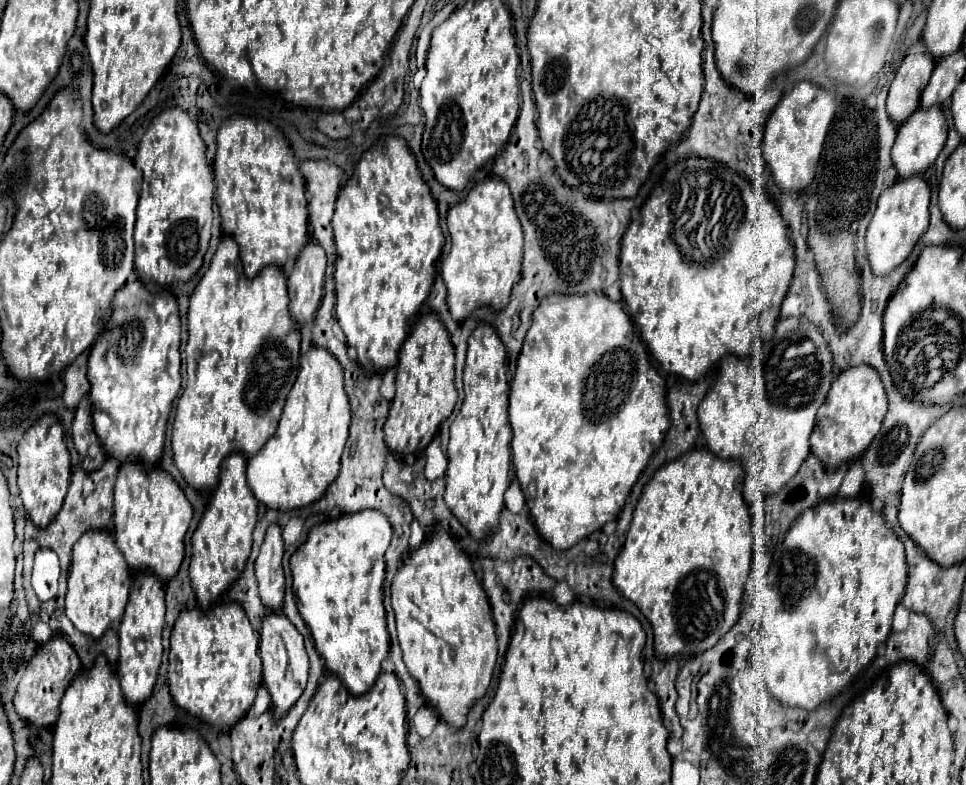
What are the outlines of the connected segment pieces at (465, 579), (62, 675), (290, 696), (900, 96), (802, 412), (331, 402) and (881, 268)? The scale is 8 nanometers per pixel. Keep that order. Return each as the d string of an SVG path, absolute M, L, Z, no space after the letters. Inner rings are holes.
M437 528L431 538L405 556L391 584L391 604L395 610L399 644L409 674L413 680L417 680L427 704L439 712L439 718L447 720L455 728L461 728L471 704L485 694L491 682L497 660L497 636L485 590L475 576L471 560L463 550L459 550L451 532Z
M53 636L51 640L41 644L19 682L19 690L15 696L15 710L19 718L35 726L53 726L59 716L61 696L69 682L79 674L79 670L81 670L79 656L63 636Z
M265 612L261 618L261 632L259 632L259 650L263 658L263 684L267 686L271 700L273 700L273 712L275 718L281 718L293 702L301 696L307 674L309 674L309 660L303 646L303 636L297 632L293 622L283 612Z
M917 40L907 48L907 54L891 82L887 96L887 114L901 124L911 112L919 106L921 92L929 82L929 76L935 68L935 60L927 56L923 40Z
M779 318L773 340L761 344L755 356L725 356L719 364L717 380L699 404L697 416L707 440L707 448L719 458L743 458L747 466L745 500L759 504L765 496L781 490L809 456L809 436L815 426L815 414L825 402L833 382L833 358L823 332L805 318Z
M311 346L301 356L299 376L287 394L275 436L247 462L247 484L255 498L281 512L319 500L339 472L349 422L351 408L343 388L343 368L329 350Z
M911 176L909 180L897 180L897 184L889 186L881 192L881 200L877 202L877 210L867 228L867 254L875 274L887 274L895 270L913 250L917 240L925 234L929 226L929 186L923 176Z

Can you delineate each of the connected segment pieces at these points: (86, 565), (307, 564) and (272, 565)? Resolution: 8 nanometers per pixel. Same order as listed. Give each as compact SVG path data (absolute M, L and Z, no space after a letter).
M89 530L73 546L73 564L67 580L65 612L75 628L87 636L101 638L103 632L123 616L131 588L131 568L125 564L121 550L115 546L109 530Z
M359 510L355 514L341 514L339 518L317 524L309 530L307 540L291 556L293 588L299 600L299 614L311 630L317 652L323 656L325 666L339 676L339 680L353 694L367 692L379 672L381 662L389 652L389 632L383 608L383 580L385 580L385 550L389 548L393 526L383 512Z
M271 524L265 532L259 556L255 560L255 576L259 582L259 596L267 610L279 610L283 604L285 576L281 568L283 558L283 538L281 528Z

